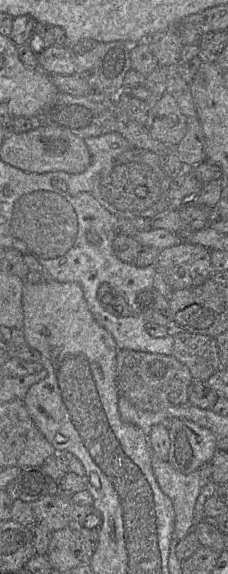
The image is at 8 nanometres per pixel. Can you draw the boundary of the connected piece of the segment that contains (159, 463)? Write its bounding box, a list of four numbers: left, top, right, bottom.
[152,454,209,539]

